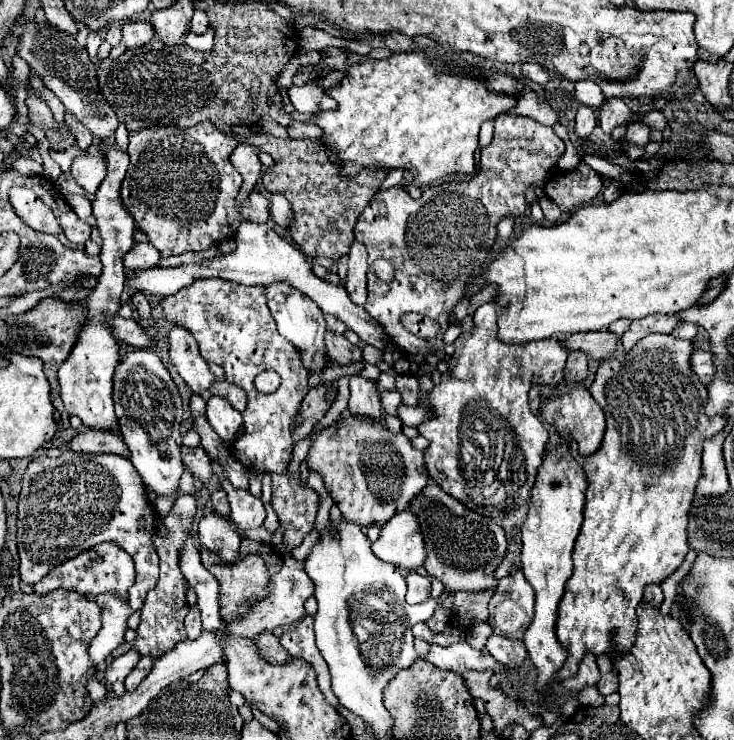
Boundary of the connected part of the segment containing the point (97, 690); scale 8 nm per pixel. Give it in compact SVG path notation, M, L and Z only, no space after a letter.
M90 677L88 683L86 683L86 695L92 699L92 703L96 703L98 699L104 699L106 697L106 687L104 683L100 683L96 677Z

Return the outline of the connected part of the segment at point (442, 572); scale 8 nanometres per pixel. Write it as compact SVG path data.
M430 479L422 493L410 503L410 511L418 515L422 527L428 551L424 569L428 575L438 577L450 591L486 591L496 587L494 571L504 559L508 541L504 529L494 519L466 509L458 499L446 495L434 479Z

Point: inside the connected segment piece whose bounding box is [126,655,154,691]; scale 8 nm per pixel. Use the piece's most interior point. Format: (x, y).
(138, 674)

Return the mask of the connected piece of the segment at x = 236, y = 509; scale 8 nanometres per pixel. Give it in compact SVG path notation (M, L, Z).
M212 461L212 469L214 469L214 475L218 475L222 489L228 493L228 501L230 501L230 507L232 507L230 519L240 529L260 527L264 523L264 517L266 517L266 511L264 511L264 505L262 505L260 497L254 497L248 489L236 489L226 479L222 465L218 465L216 461Z

